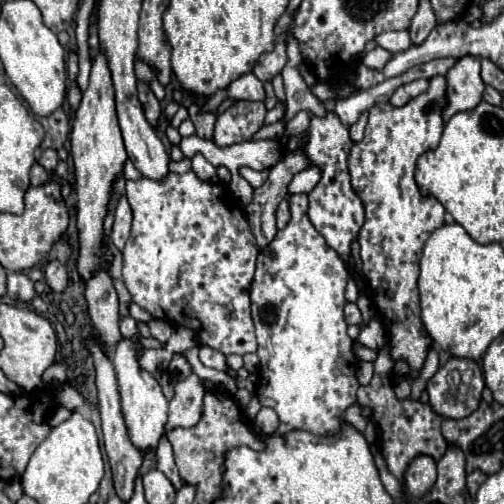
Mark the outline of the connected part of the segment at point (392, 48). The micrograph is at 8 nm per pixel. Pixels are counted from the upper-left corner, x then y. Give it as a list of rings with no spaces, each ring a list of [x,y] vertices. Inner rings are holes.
[[[402,30],[402,32],[384,32],[380,36],[374,38],[378,46],[386,48],[388,52],[396,54],[396,52],[404,52],[410,48],[410,34],[408,30]]]

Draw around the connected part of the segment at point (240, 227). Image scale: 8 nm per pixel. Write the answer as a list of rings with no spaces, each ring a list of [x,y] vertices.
[[[190,170],[186,174],[170,172],[162,182],[150,178],[140,178],[136,182],[126,180],[126,196],[134,212],[134,222],[132,234],[122,250],[122,274],[132,300],[158,320],[170,320],[174,326],[190,328],[200,346],[216,348],[224,356],[256,352],[258,344],[254,322],[250,318],[252,300],[248,288],[252,288],[256,256],[260,250],[250,232],[244,210],[234,200],[230,188],[220,182],[204,182]]]

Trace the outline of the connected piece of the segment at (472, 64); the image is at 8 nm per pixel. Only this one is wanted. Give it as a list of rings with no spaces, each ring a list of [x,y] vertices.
[[[464,56],[446,74],[446,106],[442,120],[448,122],[456,112],[468,112],[482,102],[484,82],[480,78],[480,58]]]

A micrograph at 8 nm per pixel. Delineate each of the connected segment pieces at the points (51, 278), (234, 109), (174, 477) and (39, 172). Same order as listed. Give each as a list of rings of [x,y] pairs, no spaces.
[[[52,260],[46,270],[44,270],[44,276],[46,276],[46,284],[54,290],[54,292],[62,292],[68,284],[68,274],[66,274],[66,266],[60,264],[58,260]]]
[[[238,100],[234,106],[230,106],[224,114],[218,116],[214,142],[218,146],[230,146],[236,142],[250,140],[252,134],[262,128],[264,114],[264,102]]]
[[[166,438],[160,440],[158,444],[158,450],[156,450],[156,468],[160,472],[164,472],[168,476],[168,480],[172,482],[172,486],[176,490],[180,490],[184,486],[184,482],[180,480],[180,474],[178,474],[178,468],[174,464],[174,456],[172,456],[172,446]]]
[[[34,162],[32,170],[30,170],[30,182],[32,182],[32,186],[40,186],[46,180],[48,180],[48,172],[44,170],[44,166],[40,166],[38,162]]]

